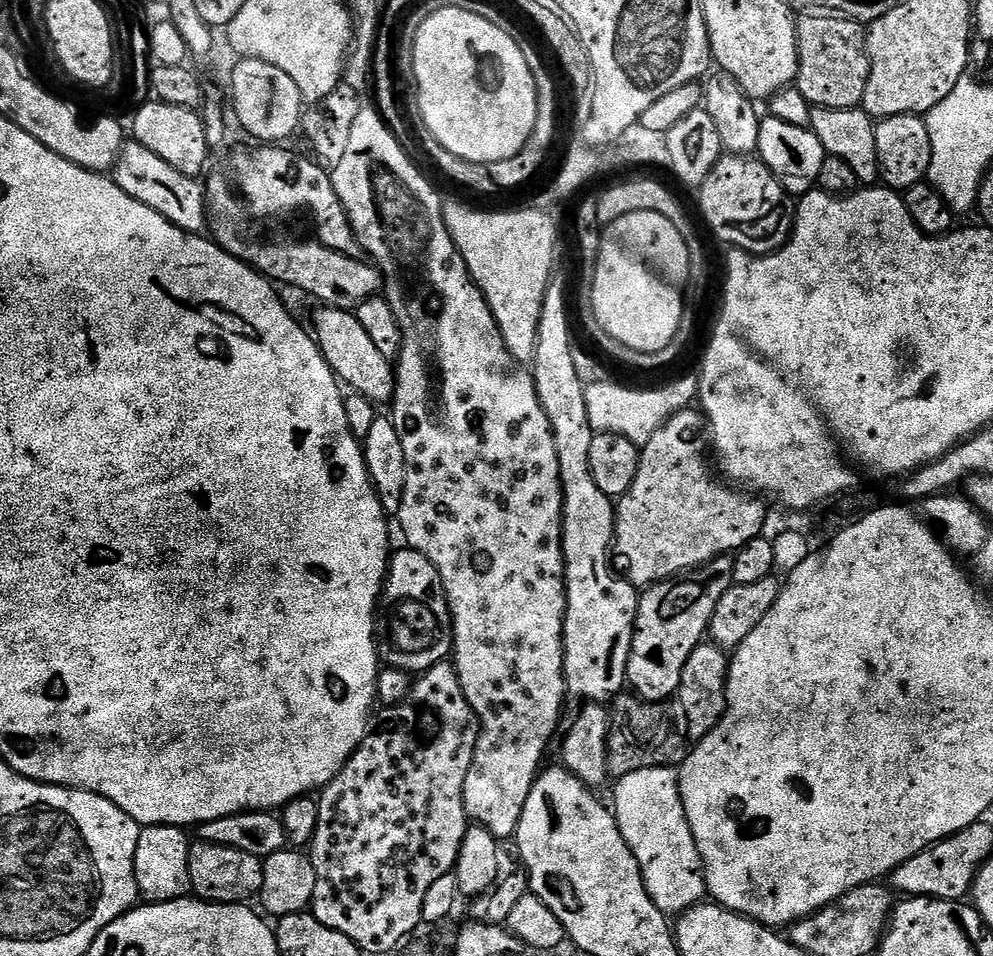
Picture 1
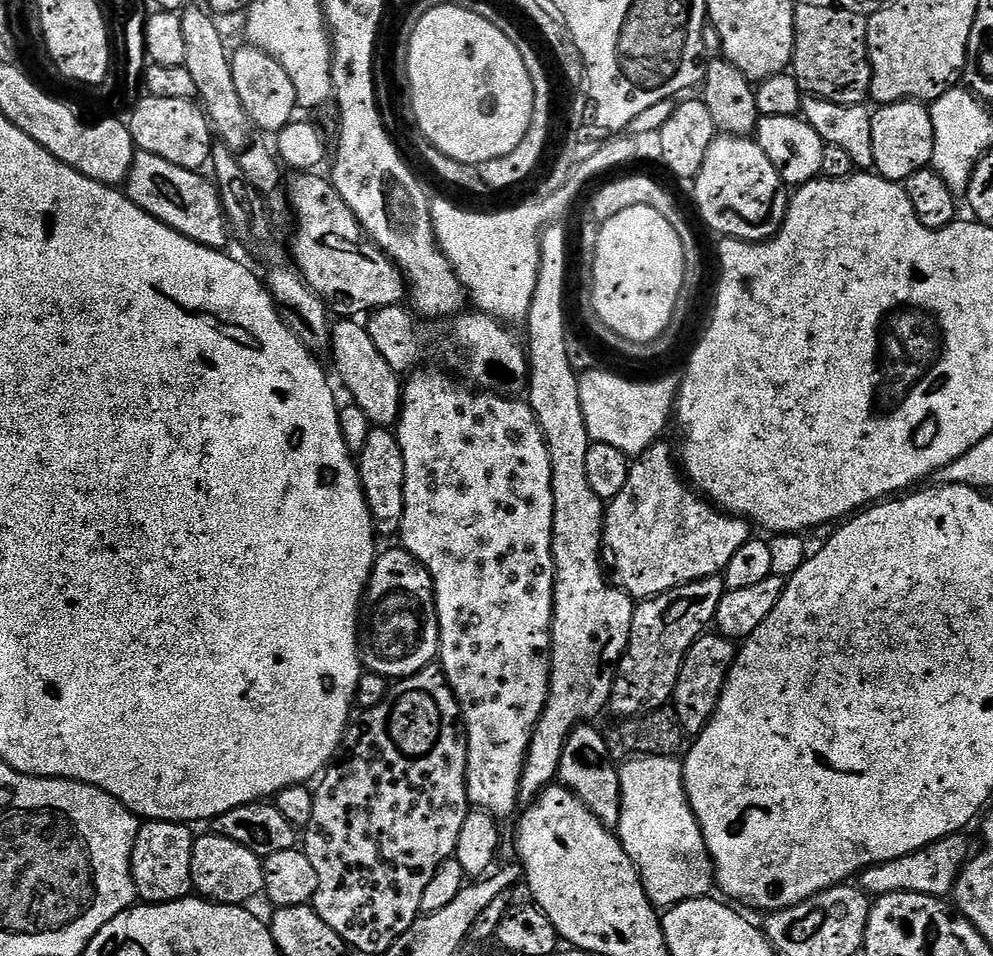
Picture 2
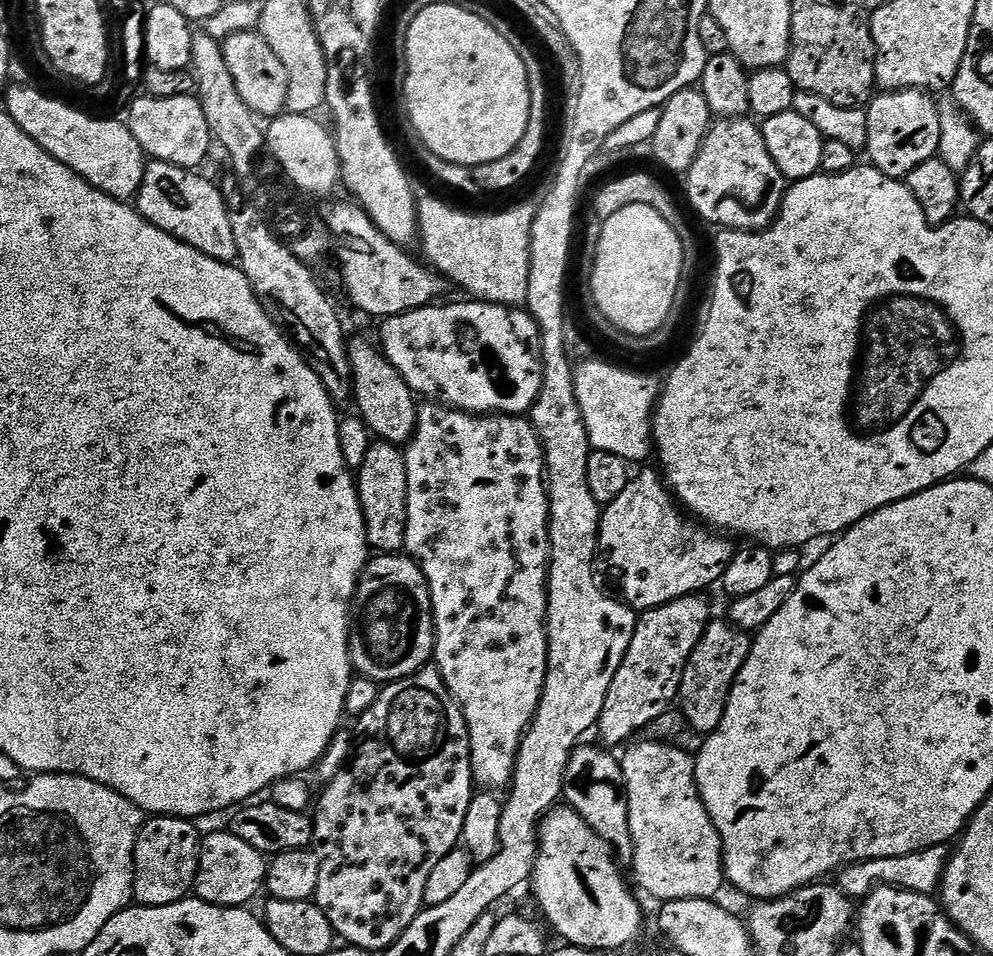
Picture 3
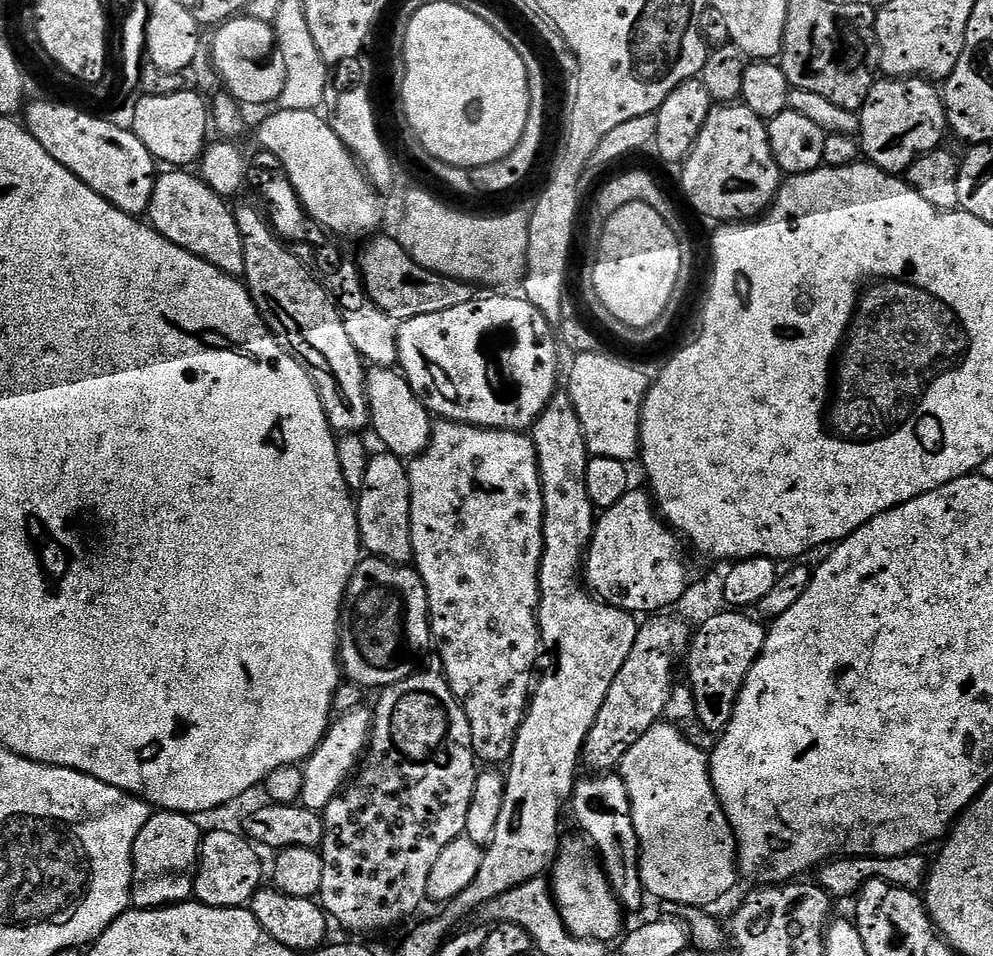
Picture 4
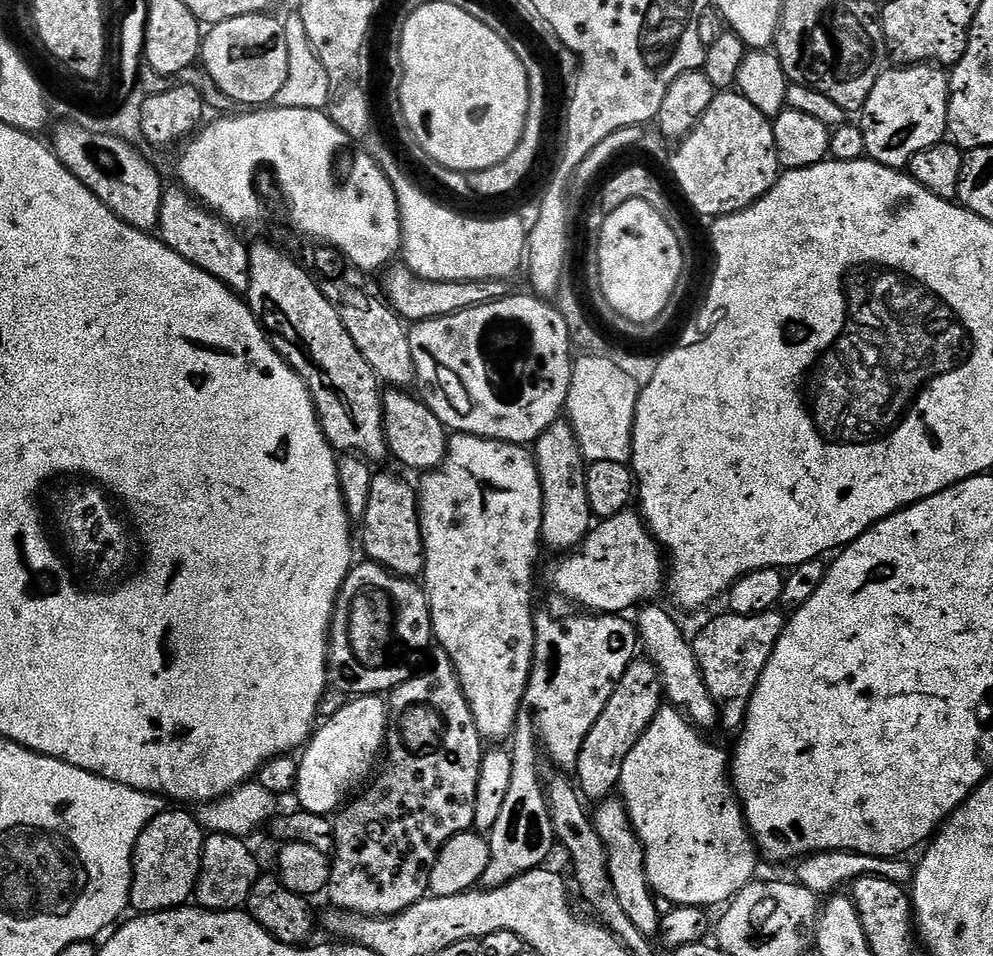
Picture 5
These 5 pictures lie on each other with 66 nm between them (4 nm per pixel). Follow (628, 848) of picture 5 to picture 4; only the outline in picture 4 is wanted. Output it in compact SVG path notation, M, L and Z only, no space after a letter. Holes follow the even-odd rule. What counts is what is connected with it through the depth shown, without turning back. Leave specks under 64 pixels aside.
M618 774L587 775L577 779L570 797L570 810L572 808L576 814L576 820L585 832L583 835L594 845L617 900L629 913L636 912L646 901L646 893L640 877L640 839L634 830L630 794Z

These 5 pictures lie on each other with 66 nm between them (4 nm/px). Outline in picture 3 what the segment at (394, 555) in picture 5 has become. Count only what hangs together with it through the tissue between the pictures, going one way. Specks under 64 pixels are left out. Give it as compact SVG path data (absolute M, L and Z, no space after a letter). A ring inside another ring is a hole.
M377 439L370 450L366 450L366 459L355 473L354 479L366 522L369 549L380 554L403 553L408 517L408 479L403 451L397 445Z

